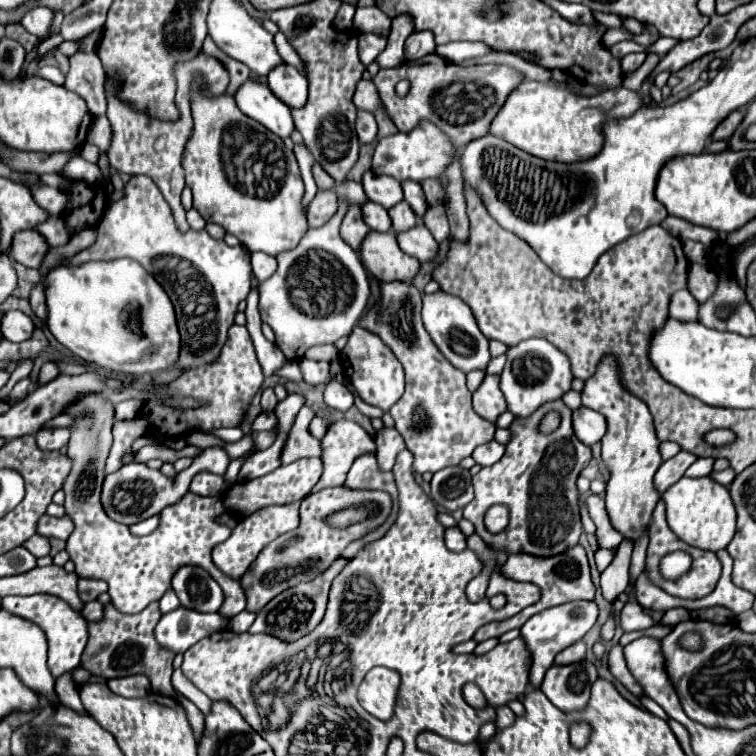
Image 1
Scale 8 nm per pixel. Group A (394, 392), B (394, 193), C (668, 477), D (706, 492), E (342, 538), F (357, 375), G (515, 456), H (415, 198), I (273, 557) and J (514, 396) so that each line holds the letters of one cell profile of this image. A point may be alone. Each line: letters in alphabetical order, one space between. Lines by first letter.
A F
B
C
D
E I
G
H
J

